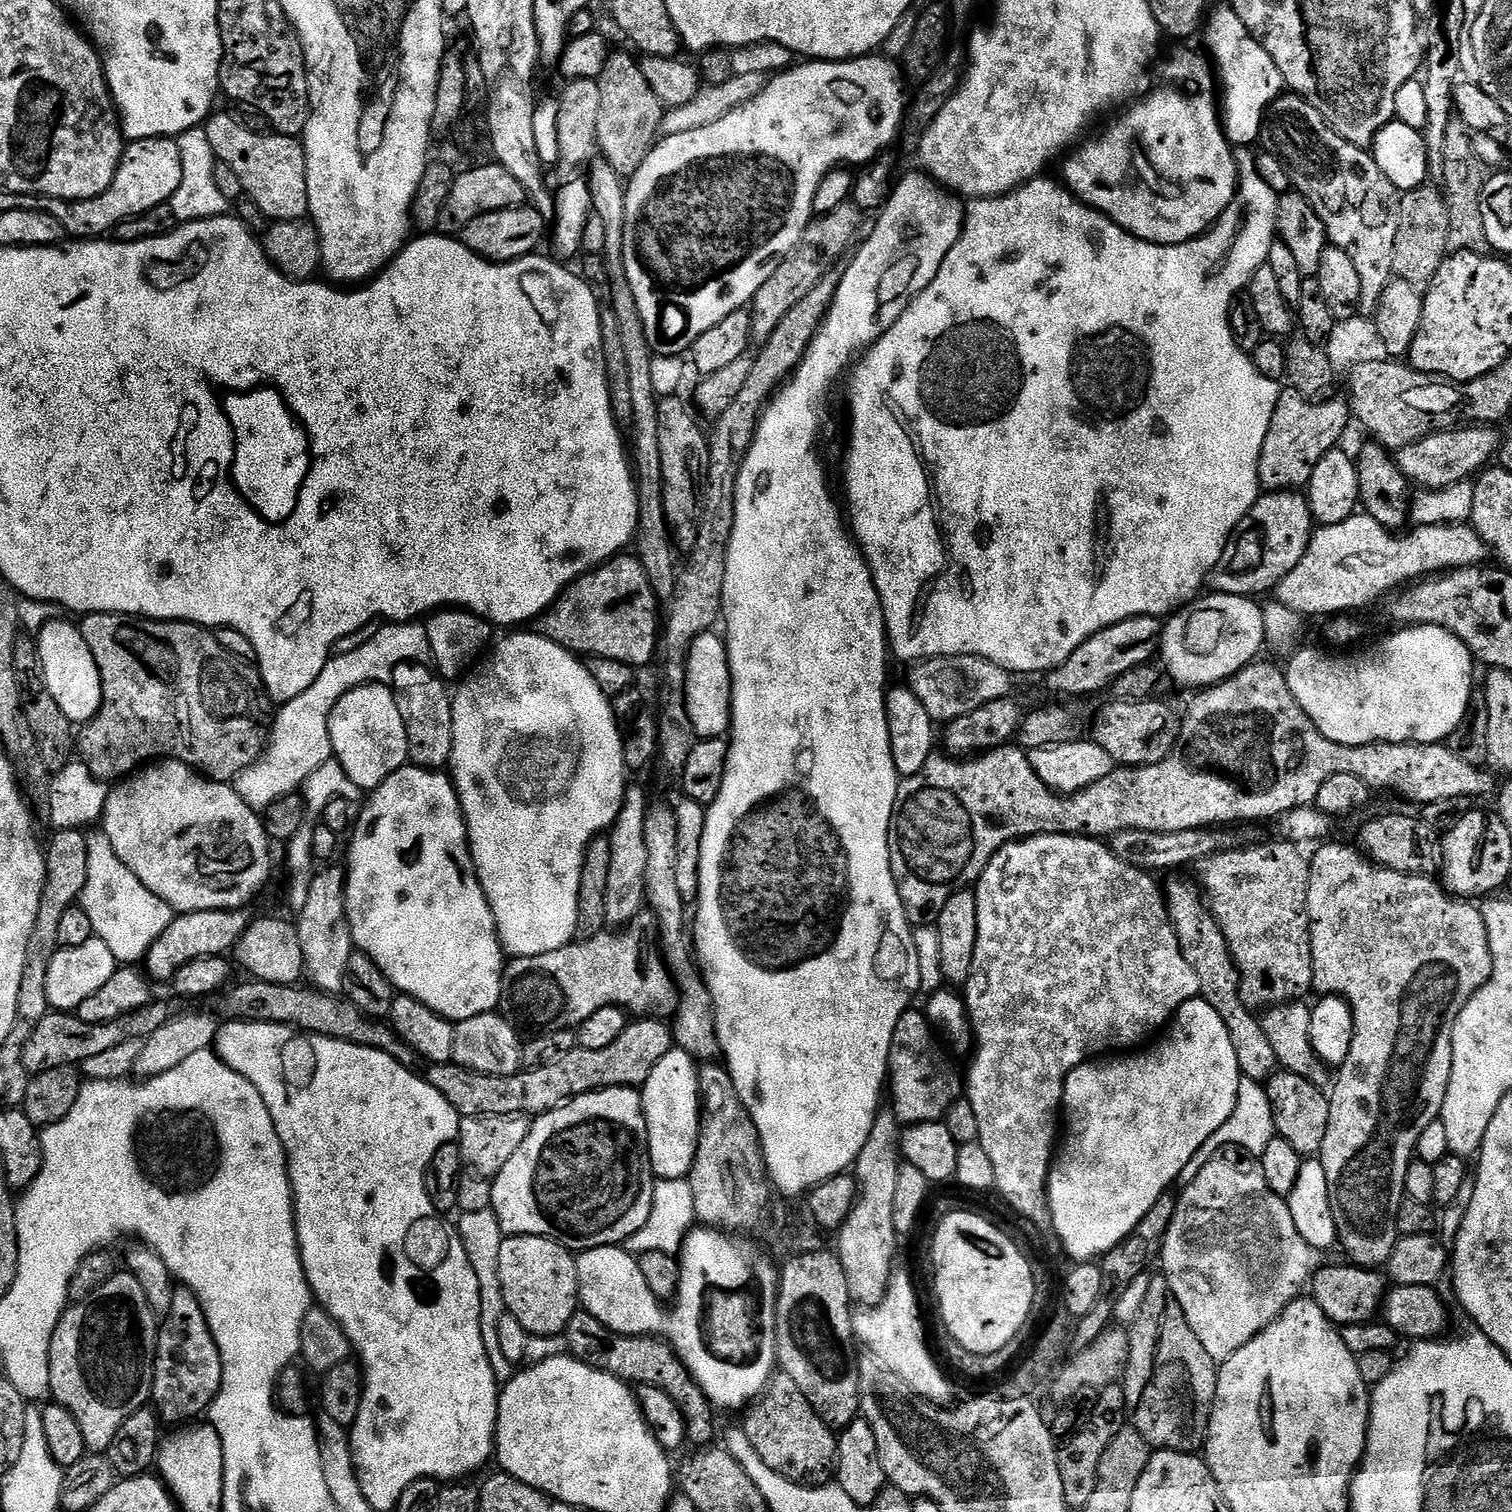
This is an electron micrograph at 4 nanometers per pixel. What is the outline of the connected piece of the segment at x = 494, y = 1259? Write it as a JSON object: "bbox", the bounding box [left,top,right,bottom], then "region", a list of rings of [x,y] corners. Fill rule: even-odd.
{"bbox":[457,1209,516,1386],"region":[[[491,1209],[486,1211],[470,1211],[459,1215],[457,1233],[463,1242],[467,1258],[478,1277],[479,1284],[479,1322],[482,1323],[483,1346],[491,1368],[496,1376],[496,1383],[503,1386],[509,1383],[515,1376],[516,1370],[513,1364],[505,1358],[498,1341],[498,1323],[507,1313],[504,1295],[502,1294],[501,1279],[498,1278],[498,1261],[501,1242],[504,1239],[497,1216]]]}

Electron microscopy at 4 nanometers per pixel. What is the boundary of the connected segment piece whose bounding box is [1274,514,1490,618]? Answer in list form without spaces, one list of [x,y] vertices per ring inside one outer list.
[[[1354,514],[1346,518],[1346,522],[1317,527],[1313,531],[1310,546],[1302,560],[1298,562],[1298,566],[1294,566],[1294,570],[1286,574],[1276,585],[1275,599],[1282,606],[1297,612],[1301,618],[1308,616],[1332,618],[1337,614],[1352,614],[1357,611],[1355,608],[1364,608],[1367,604],[1374,603],[1376,599],[1379,601],[1423,577],[1447,572],[1453,568],[1483,565],[1484,555],[1487,557],[1490,552],[1488,545],[1482,542],[1478,533],[1464,522],[1416,526],[1411,530],[1413,532],[1393,534],[1388,529],[1378,526],[1378,522],[1374,522],[1374,518],[1370,518],[1367,514]]]

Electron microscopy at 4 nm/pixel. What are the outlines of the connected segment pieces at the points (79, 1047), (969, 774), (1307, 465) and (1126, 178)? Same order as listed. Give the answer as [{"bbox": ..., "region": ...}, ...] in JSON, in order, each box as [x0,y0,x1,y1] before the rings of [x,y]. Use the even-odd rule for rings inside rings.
[{"bbox":[22,1002,174,1074],"region":[[[153,1002],[142,1006],[142,1010],[126,1014],[114,1022],[105,1024],[91,1024],[82,1022],[75,1014],[66,1012],[49,1011],[47,1016],[32,1026],[32,1033],[26,1038],[22,1050],[22,1066],[29,1074],[54,1070],[55,1068],[66,1068],[69,1066],[80,1066],[88,1058],[97,1057],[98,1054],[111,1050],[122,1042],[130,1039],[147,1040],[154,1030],[158,1030],[164,1023],[172,1019],[174,1009],[168,1004]]]},{"bbox":[888,662,1497,926],"region":[[[1249,662],[1239,672],[1225,678],[1221,684],[1213,684],[1197,691],[1200,693],[1193,698],[1192,705],[1185,712],[1182,712],[1180,737],[1176,740],[1174,750],[1162,762],[1145,768],[1113,767],[1112,772],[1106,774],[1106,778],[1086,786],[1080,792],[1058,794],[1050,786],[1046,786],[1046,782],[1042,782],[1042,778],[1038,778],[1038,774],[1034,774],[1032,764],[1028,761],[1028,752],[1019,746],[992,748],[986,752],[973,755],[971,758],[953,758],[947,754],[932,755],[926,762],[926,766],[922,766],[922,770],[918,770],[918,774],[905,776],[901,779],[900,789],[892,807],[892,821],[888,831],[890,866],[896,879],[898,894],[902,898],[902,906],[908,915],[908,923],[913,926],[935,925],[936,919],[940,917],[942,906],[946,906],[946,902],[955,892],[971,889],[975,885],[976,881],[980,879],[980,875],[986,870],[990,858],[994,858],[994,854],[999,848],[1011,844],[1013,840],[1025,840],[1027,836],[1111,838],[1116,832],[1121,832],[1127,828],[1146,830],[1147,832],[1181,832],[1182,830],[1194,830],[1195,828],[1207,828],[1209,826],[1228,826],[1224,824],[1232,824],[1235,820],[1268,820],[1271,816],[1279,818],[1285,812],[1295,808],[1307,808],[1315,805],[1318,790],[1322,790],[1322,782],[1326,782],[1326,778],[1334,778],[1334,774],[1355,774],[1357,778],[1362,778],[1362,782],[1366,782],[1369,789],[1372,790],[1393,788],[1398,795],[1413,800],[1418,806],[1446,802],[1447,799],[1462,798],[1463,796],[1478,798],[1478,796],[1489,795],[1488,797],[1491,797],[1497,791],[1497,781],[1492,781],[1492,776],[1488,773],[1487,767],[1479,768],[1478,766],[1470,766],[1470,762],[1462,762],[1462,758],[1456,757],[1454,750],[1450,750],[1447,743],[1444,742],[1438,744],[1363,744],[1362,746],[1346,746],[1338,742],[1330,742],[1330,738],[1326,738],[1314,726],[1314,722],[1310,722],[1310,718],[1304,713],[1302,706],[1298,706],[1294,694],[1290,694],[1285,669],[1281,665],[1279,668],[1276,664],[1260,663]],[[968,824],[972,827],[972,856],[968,856]]]},{"bbox":[1258,388,1353,492],"region":[[[1295,388],[1283,389],[1274,406],[1274,418],[1270,418],[1270,430],[1266,430],[1266,442],[1262,442],[1258,478],[1264,492],[1286,492],[1300,490],[1310,482],[1314,466],[1322,462],[1327,452],[1333,451],[1353,419],[1347,399],[1322,401],[1308,400]]]},{"bbox":[1063,46,1240,244],"region":[[[1176,46],[1176,49],[1169,54],[1168,61],[1164,64],[1165,78],[1173,80],[1180,88],[1156,88],[1149,96],[1141,95],[1139,99],[1129,103],[1127,107],[1119,113],[1121,116],[1118,117],[1113,124],[1105,126],[1104,133],[1102,133],[1097,140],[1085,139],[1083,143],[1063,161],[1063,164],[1065,163],[1065,181],[1063,180],[1063,183],[1080,203],[1086,204],[1090,208],[1095,208],[1101,215],[1108,216],[1109,219],[1113,220],[1115,224],[1119,224],[1121,228],[1126,229],[1132,236],[1136,236],[1139,240],[1145,240],[1151,244],[1184,244],[1188,240],[1195,240],[1196,237],[1204,235],[1204,233],[1220,219],[1220,215],[1230,206],[1230,202],[1236,197],[1236,189],[1240,187],[1240,167],[1236,164],[1236,153],[1231,142],[1227,140],[1224,127],[1221,124],[1217,93],[1212,93],[1212,82],[1214,86],[1213,65],[1210,63],[1207,55],[1202,54],[1202,56],[1199,56],[1198,53],[1191,52],[1190,49],[1184,47],[1188,46]]]}]

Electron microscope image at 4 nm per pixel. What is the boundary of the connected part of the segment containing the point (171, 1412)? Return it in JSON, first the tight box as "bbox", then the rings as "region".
{"bbox":[151,1287,222,1425],"region":[[[177,1287],[172,1294],[170,1310],[159,1325],[156,1338],[156,1373],[151,1399],[154,1411],[165,1425],[187,1425],[207,1413],[221,1386],[222,1358],[210,1334],[204,1311],[189,1288]]]}

